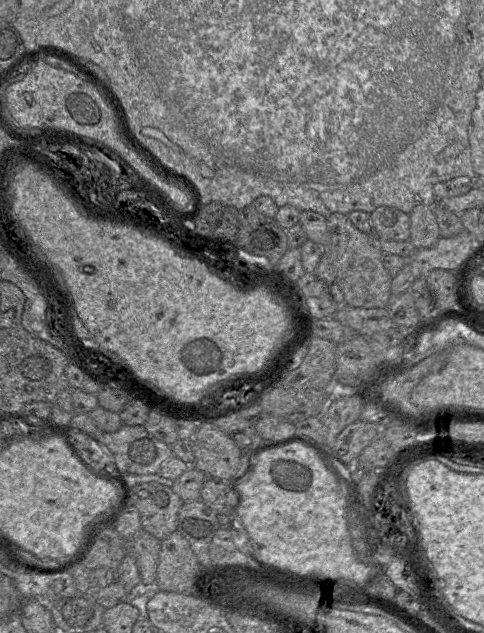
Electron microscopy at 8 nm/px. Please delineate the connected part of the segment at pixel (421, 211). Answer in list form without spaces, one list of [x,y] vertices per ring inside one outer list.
[[[418,205],[410,215],[410,239],[416,249],[433,246],[440,238],[439,227],[432,207]]]

